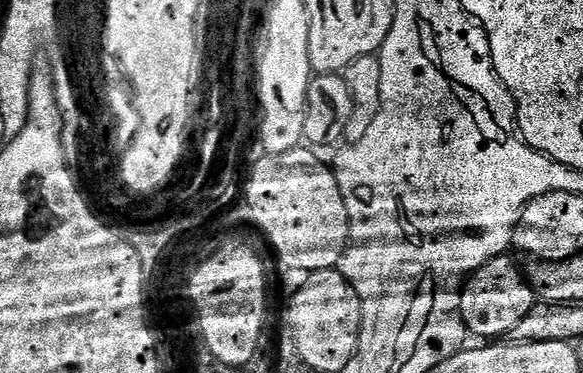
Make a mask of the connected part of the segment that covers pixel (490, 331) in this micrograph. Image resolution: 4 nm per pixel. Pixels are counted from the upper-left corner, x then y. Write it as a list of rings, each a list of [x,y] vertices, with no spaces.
[[[510,256],[493,258],[488,260],[480,269],[465,279],[462,287],[462,299],[459,312],[462,313],[462,322],[467,331],[474,334],[478,340],[498,340],[501,336],[508,336],[528,312],[532,312],[536,295],[533,286],[530,285],[527,275],[522,274],[514,267]]]

